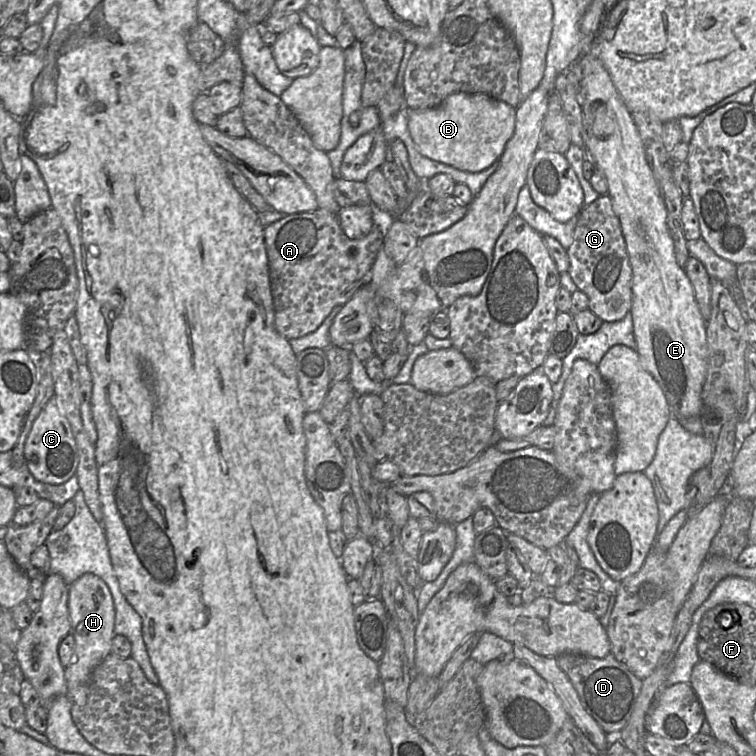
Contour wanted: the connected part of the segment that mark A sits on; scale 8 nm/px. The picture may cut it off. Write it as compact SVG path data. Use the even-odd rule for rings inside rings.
M317 209L315 211L301 212L295 214L284 215L280 220L264 227L264 243L269 262L269 277L270 277L270 289L273 297L274 307L274 327L278 333L280 333L287 340L299 338L315 331L322 322L331 313L335 306L343 306L355 293L356 291L368 283L370 280L370 272L376 256L381 248L383 248L385 238L385 229L380 224L375 224L371 232L361 239L350 239L343 232L338 214L334 214L324 209Z

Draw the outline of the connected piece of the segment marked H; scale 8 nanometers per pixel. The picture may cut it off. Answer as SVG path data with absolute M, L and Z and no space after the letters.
M85 573L69 585L68 599L70 634L75 639L74 659L65 668L67 691L86 683L95 667L112 654L112 640L115 636L115 606L107 584L92 573Z

